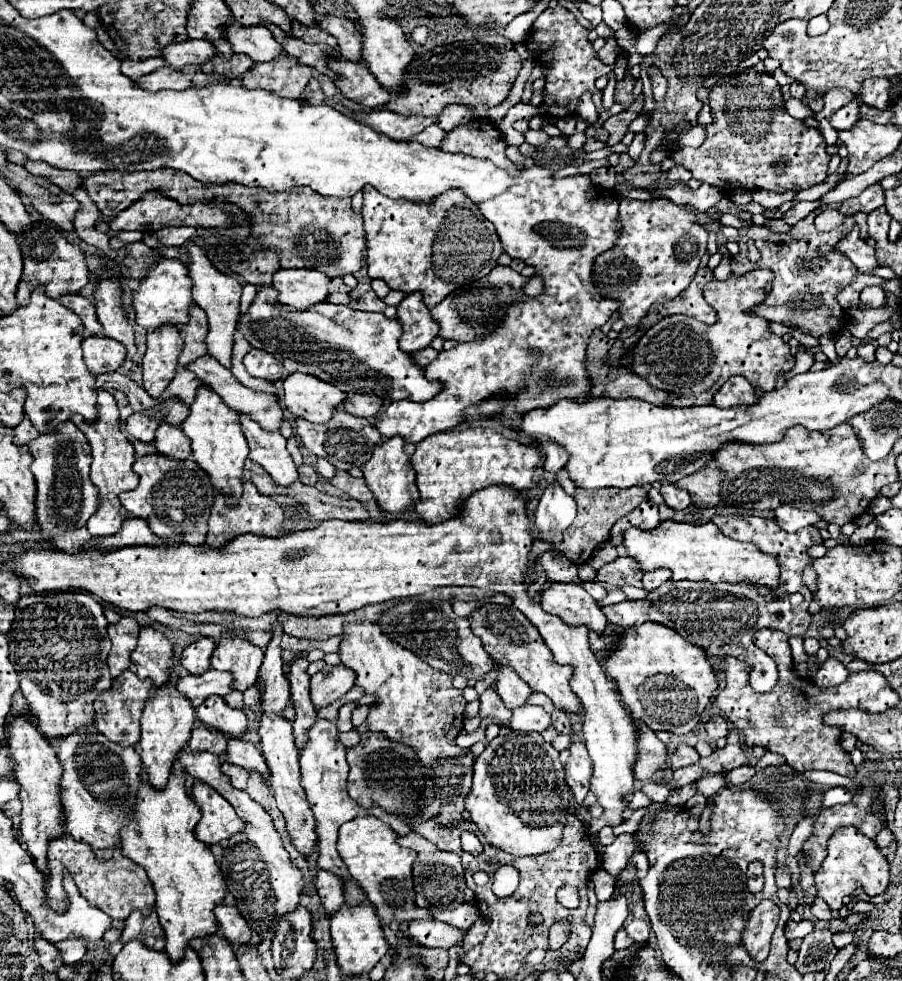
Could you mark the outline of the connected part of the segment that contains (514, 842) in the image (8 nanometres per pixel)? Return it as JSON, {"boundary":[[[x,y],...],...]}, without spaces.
{"boundary":[[[506,733],[492,739],[486,749],[474,759],[472,789],[466,795],[466,811],[478,825],[490,845],[496,845],[512,855],[540,855],[552,851],[562,837],[566,813],[570,811],[570,789],[564,781],[564,767],[558,761],[558,751],[544,741],[540,733]]]}

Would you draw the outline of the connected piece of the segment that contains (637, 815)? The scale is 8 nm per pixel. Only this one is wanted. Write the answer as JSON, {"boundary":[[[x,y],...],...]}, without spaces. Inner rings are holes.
{"boundary":[[[638,809],[634,811],[630,817],[626,817],[626,821],[622,823],[622,827],[614,827],[614,835],[620,835],[620,833],[636,833],[638,831],[638,825],[640,825],[640,819],[642,815],[646,813],[646,809]]]}

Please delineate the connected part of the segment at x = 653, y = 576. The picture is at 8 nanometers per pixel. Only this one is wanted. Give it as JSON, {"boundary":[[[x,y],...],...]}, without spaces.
{"boundary":[[[656,569],[656,571],[650,571],[650,573],[644,573],[642,577],[642,587],[646,593],[658,589],[664,581],[670,579],[670,569]]]}

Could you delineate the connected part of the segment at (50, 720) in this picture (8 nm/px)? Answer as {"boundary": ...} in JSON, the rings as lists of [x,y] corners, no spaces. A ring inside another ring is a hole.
{"boundary":[[[42,593],[42,595],[22,595],[16,605],[14,625],[8,633],[10,641],[10,661],[20,677],[20,691],[24,693],[30,711],[38,719],[38,729],[52,741],[52,737],[62,737],[74,733],[78,727],[92,725],[94,709],[92,703],[102,689],[110,689],[112,677],[106,665],[110,651],[110,639],[106,633],[108,621],[102,613],[100,601],[90,593]]]}

